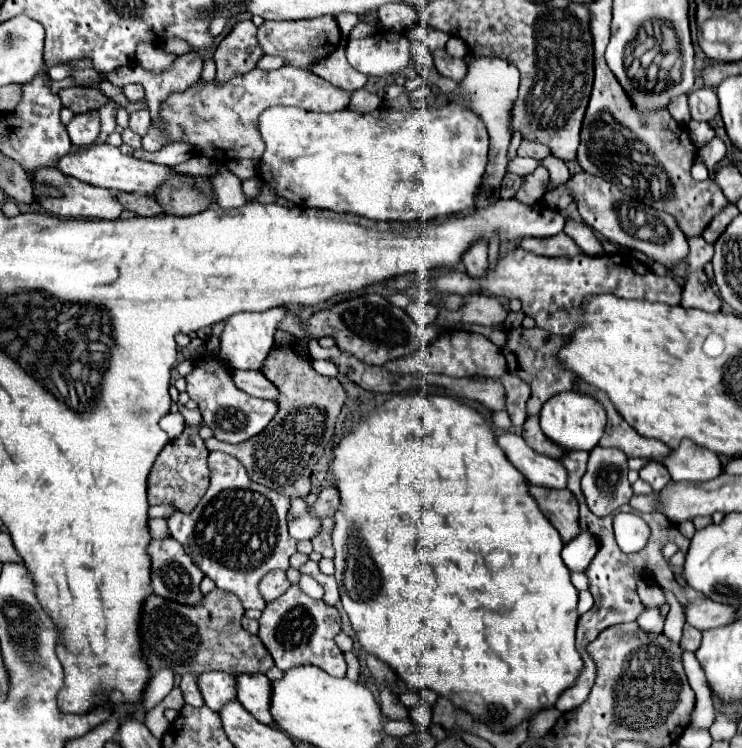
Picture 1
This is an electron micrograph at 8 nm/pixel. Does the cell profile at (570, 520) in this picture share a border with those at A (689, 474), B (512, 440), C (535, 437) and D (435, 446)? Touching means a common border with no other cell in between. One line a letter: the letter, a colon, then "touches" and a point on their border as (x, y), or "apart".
A: apart
B: touches (548, 487)
C: apart
D: touches (546, 517)

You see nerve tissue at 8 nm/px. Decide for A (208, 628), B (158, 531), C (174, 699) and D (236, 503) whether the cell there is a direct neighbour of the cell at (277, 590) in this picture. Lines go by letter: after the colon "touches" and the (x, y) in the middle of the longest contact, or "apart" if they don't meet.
A: apart
B: apart
C: apart
D: touches (261, 580)

